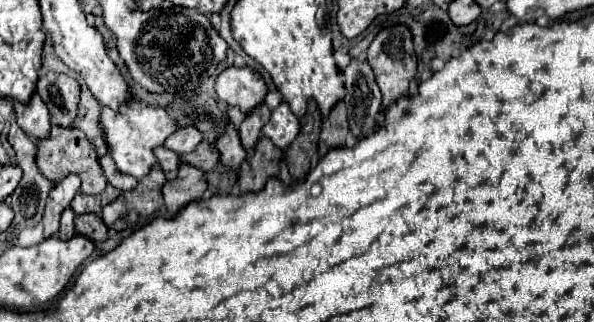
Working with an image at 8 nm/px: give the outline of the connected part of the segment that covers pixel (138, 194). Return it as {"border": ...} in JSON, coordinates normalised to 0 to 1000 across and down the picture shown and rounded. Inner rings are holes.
{"border":[[[258,516],[251,547],[234,559],[234,571],[224,590],[204,596],[204,609],[194,627],[173,646],[170,677],[180,696],[180,708],[210,714],[241,683],[251,683],[274,640],[271,584],[278,565],[281,559],[271,516]]]}

